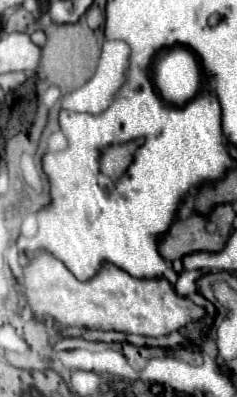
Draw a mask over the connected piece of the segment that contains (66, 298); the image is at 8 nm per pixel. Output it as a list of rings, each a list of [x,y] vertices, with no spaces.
[[[40,250],[38,256],[24,264],[24,298],[26,308],[36,320],[50,320],[58,326],[84,326],[100,330],[118,330],[124,334],[162,336],[178,330],[190,320],[204,316],[204,310],[186,298],[180,298],[172,284],[164,278],[132,278],[114,264],[102,264],[92,280],[76,280],[62,262],[50,252]]]

